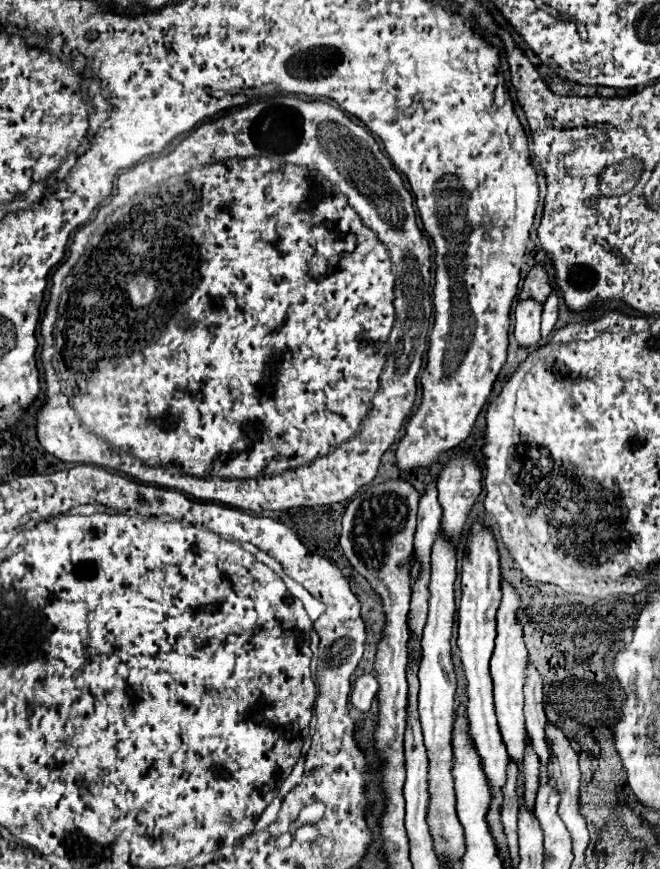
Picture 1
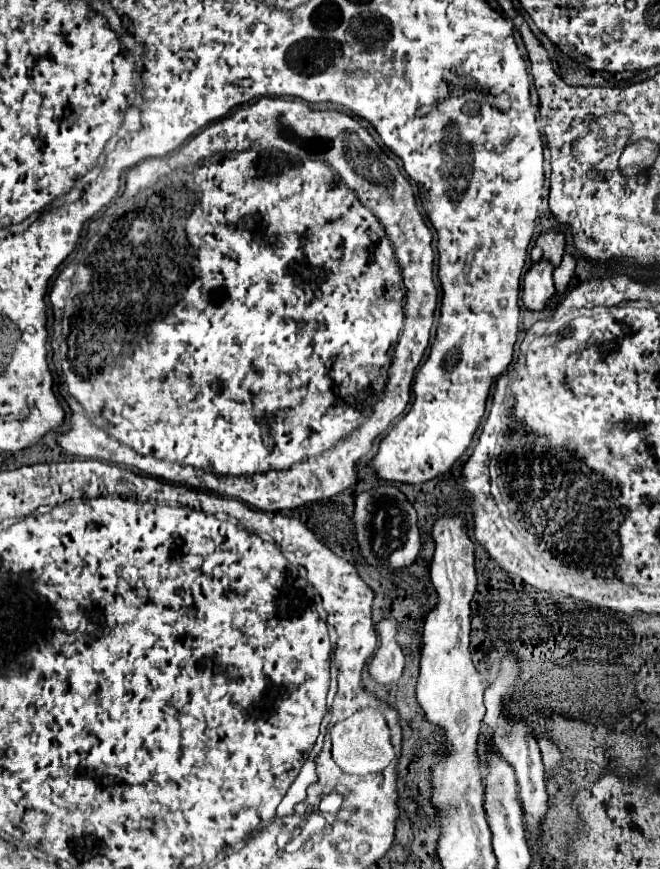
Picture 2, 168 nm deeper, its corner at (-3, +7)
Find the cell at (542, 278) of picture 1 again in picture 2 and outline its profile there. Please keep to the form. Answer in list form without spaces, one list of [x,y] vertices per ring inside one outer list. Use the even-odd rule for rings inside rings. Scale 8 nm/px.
[[[546,231],[536,239],[536,245],[530,253],[532,257],[532,265],[538,261],[550,261],[552,267],[558,267],[564,255],[564,235],[562,233],[552,233]]]

